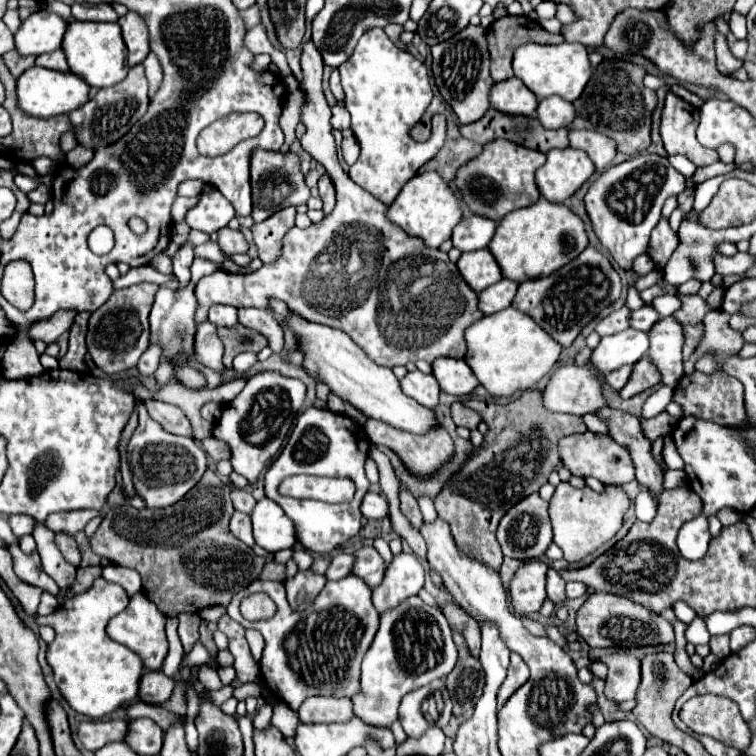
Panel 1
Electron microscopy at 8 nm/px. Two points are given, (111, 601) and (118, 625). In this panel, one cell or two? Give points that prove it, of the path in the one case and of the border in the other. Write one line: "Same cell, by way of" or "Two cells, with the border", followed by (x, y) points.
Two cells, with the border (130, 595), (130, 602), (127, 604), (127, 607), (109, 620), (106, 631), (113, 640), (119, 641), (123, 646), (127, 646), (127, 648), (132, 650)

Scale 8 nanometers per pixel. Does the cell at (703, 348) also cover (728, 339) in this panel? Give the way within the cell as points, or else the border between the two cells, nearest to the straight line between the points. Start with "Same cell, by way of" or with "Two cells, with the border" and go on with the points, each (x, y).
Same cell, by way of (716, 342)

